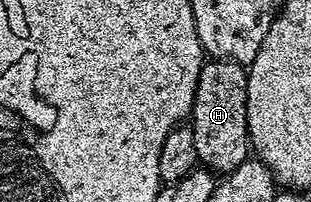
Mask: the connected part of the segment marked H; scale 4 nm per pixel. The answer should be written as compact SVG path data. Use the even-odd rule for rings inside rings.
M209 58L198 77L190 126L194 133L196 158L213 173L232 172L250 159L248 142L248 73L245 64Z

